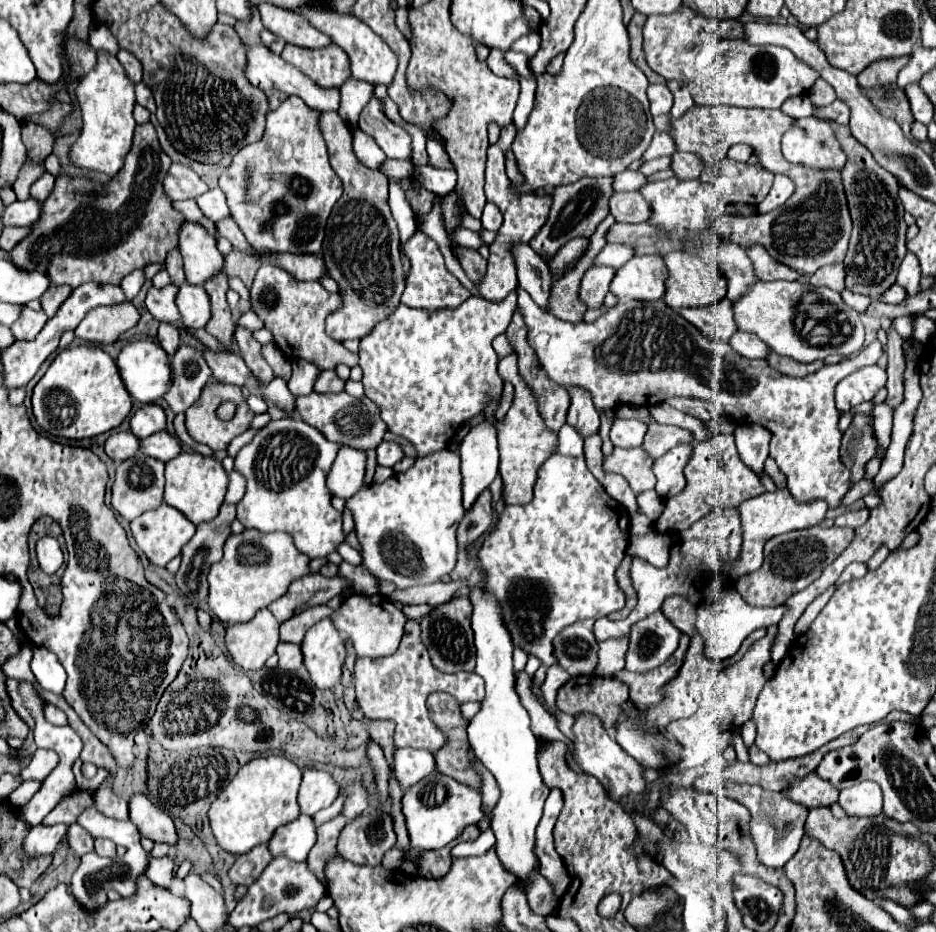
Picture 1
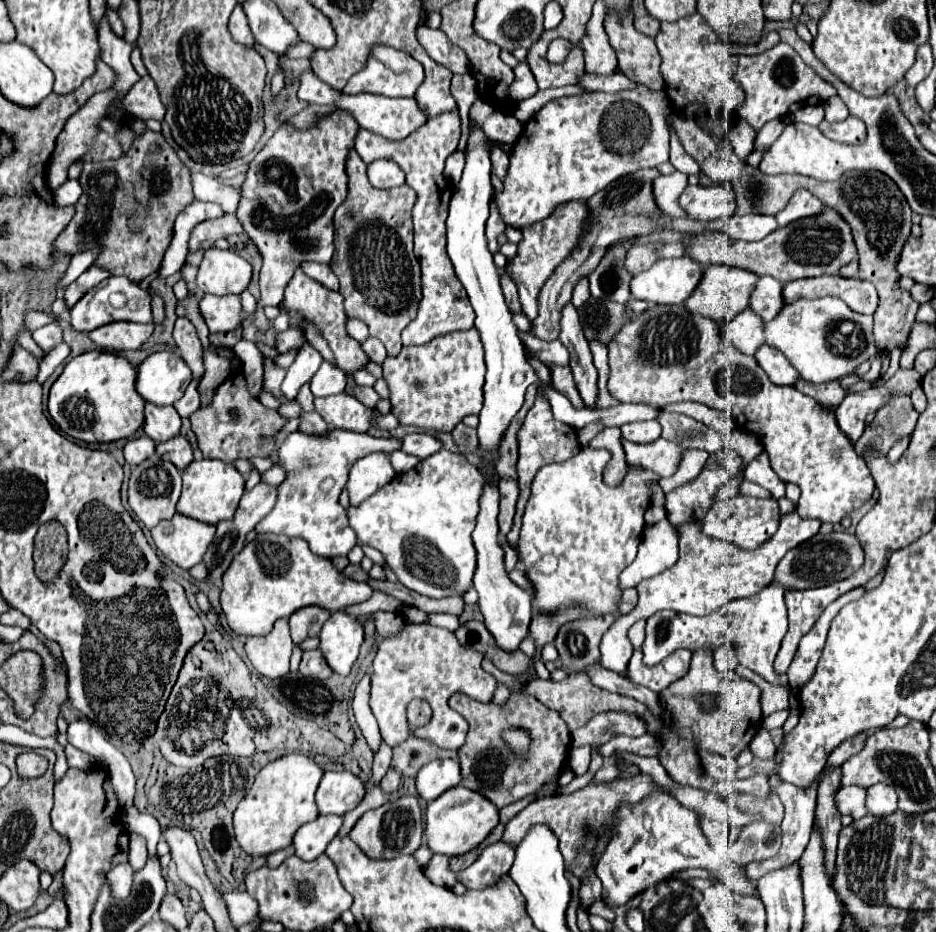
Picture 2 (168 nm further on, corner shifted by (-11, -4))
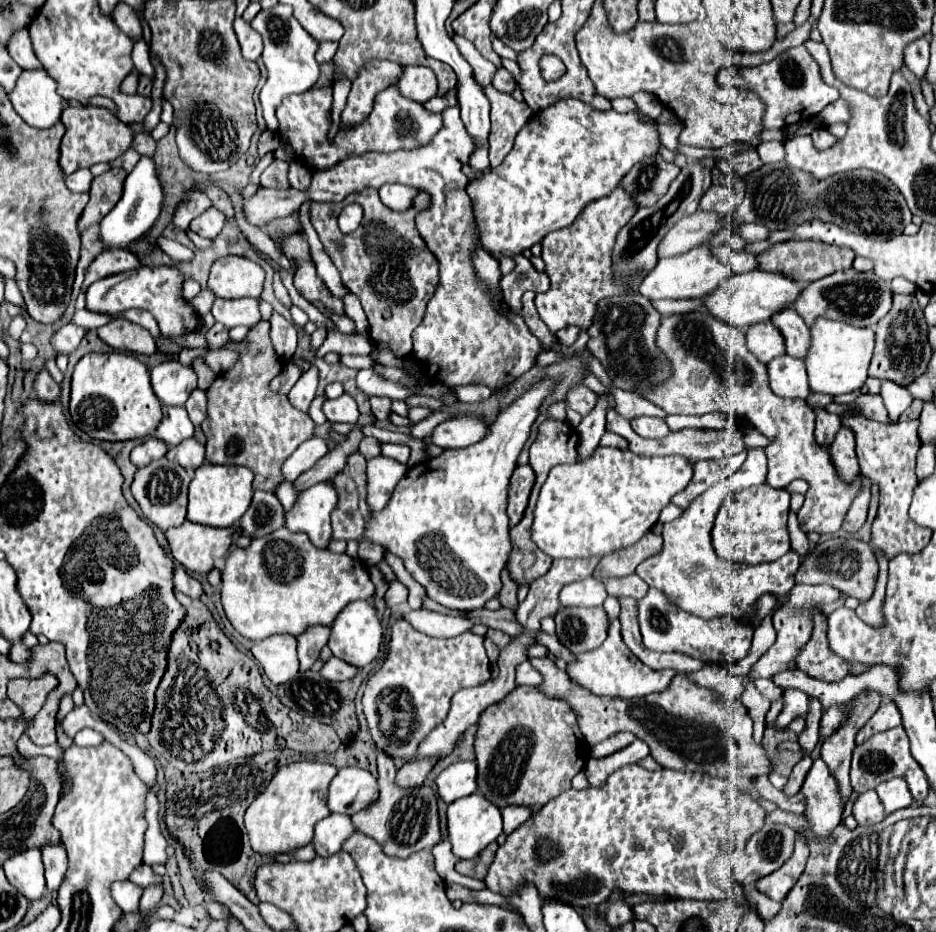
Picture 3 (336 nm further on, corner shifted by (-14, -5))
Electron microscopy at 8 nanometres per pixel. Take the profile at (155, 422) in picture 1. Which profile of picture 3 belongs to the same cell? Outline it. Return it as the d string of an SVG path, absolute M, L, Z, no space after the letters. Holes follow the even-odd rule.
M162 406L162 420L156 428L156 438L168 446L176 446L186 438L192 438L194 426L182 406Z

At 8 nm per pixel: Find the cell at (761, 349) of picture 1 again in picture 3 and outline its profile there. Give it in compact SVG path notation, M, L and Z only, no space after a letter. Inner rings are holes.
M782 354L768 362L768 378L774 394L782 398L806 398L810 394L806 366L800 358Z

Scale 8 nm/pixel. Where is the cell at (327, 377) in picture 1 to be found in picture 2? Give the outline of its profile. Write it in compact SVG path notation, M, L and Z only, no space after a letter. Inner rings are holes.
M355 387L355 397L365 405L365 407L375 407L379 401L379 395L375 393L373 387Z

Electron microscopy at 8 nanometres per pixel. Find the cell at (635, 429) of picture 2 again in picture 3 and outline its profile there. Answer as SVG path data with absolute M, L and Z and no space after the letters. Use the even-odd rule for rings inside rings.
M640 416L632 420L632 430L644 438L664 438L670 430L662 418Z

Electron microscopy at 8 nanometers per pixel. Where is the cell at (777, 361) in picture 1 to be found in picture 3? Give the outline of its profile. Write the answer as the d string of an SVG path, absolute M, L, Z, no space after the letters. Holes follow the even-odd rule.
M814 408L814 414L816 414L816 432L814 432L816 440L818 444L830 446L834 434L840 428L840 416L830 414L826 408Z

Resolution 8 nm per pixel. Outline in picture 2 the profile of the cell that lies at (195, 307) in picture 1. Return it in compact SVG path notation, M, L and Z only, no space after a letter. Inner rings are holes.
M203 295L199 309L211 333L233 331L243 323L243 307L241 307L239 295L233 295L233 297Z

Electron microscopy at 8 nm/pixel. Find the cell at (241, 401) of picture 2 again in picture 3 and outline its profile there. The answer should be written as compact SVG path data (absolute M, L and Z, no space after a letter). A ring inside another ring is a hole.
M262 320L258 326L252 326L246 340L242 342L228 342L226 348L232 348L240 352L238 362L234 368L228 372L220 374L212 386L206 390L208 394L208 416L202 422L202 432L206 434L206 460L210 464L236 464L236 466L246 466L254 472L254 488L256 490L270 490L274 492L276 484L282 482L280 466L284 460L292 454L292 446L300 446L304 440L308 440L314 435L315 424L306 412L296 410L286 396L272 394L268 390L268 384L274 376L280 374L282 370L282 360L276 356L272 350L270 342L270 322Z

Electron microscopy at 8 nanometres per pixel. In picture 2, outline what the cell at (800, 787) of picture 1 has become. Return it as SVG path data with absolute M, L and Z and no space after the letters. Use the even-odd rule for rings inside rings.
M841 787L837 793L837 809L841 815L851 815L853 819L861 819L869 815L865 807L865 789L863 787Z

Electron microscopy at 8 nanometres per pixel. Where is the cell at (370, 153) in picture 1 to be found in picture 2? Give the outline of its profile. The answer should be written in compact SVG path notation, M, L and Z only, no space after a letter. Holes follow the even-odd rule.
M377 160L369 165L369 181L373 187L382 188L403 185L405 175L401 168L391 160Z

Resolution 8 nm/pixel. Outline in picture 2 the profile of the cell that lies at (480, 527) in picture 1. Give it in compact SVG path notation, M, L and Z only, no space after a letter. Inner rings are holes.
M503 477L499 481L499 493L501 493L501 513L499 513L499 533L507 535L513 523L515 515L515 503L519 497L519 485L511 477Z

